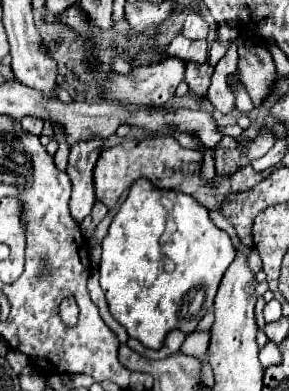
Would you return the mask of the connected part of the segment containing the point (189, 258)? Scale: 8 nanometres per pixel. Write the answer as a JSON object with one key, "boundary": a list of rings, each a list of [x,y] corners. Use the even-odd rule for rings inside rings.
{"boundary":[[[137,179],[131,185],[127,199],[111,221],[101,249],[101,289],[105,293],[109,311],[113,319],[117,319],[127,329],[129,337],[139,339],[145,347],[151,349],[159,349],[171,329],[181,329],[185,333],[195,331],[197,323],[213,307],[221,277],[235,259],[231,237],[211,221],[207,207],[187,193],[159,189],[149,179]],[[167,221],[173,221],[175,225],[175,231],[169,235]]]}

